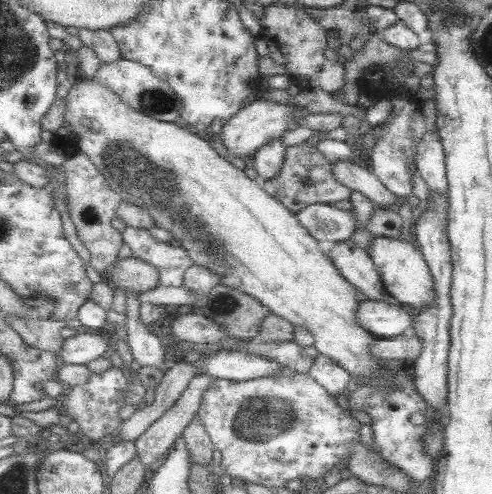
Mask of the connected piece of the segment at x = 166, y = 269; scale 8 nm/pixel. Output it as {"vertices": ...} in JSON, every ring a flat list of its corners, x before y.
{"vertices":[[126,226,122,232,128,248,128,256,150,262,160,272,160,286,180,288,186,284,186,272,194,266,188,250,174,242,158,242,146,228]]}

